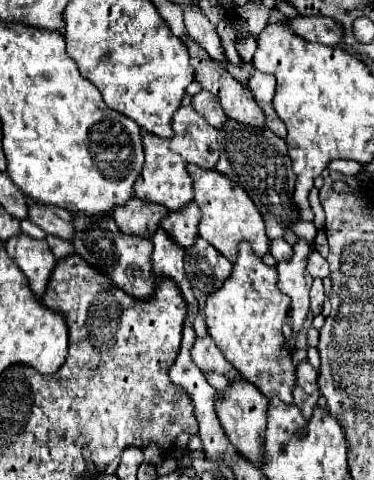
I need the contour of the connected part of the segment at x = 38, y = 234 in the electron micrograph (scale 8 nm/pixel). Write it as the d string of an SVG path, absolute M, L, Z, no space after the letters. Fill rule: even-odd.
M27 218L27 220L21 220L21 230L23 230L25 234L29 234L31 238L45 238L45 232L43 232L35 222L31 222L29 218Z

